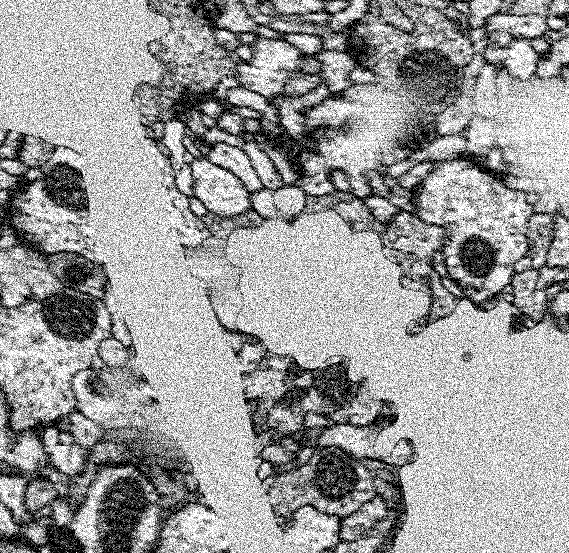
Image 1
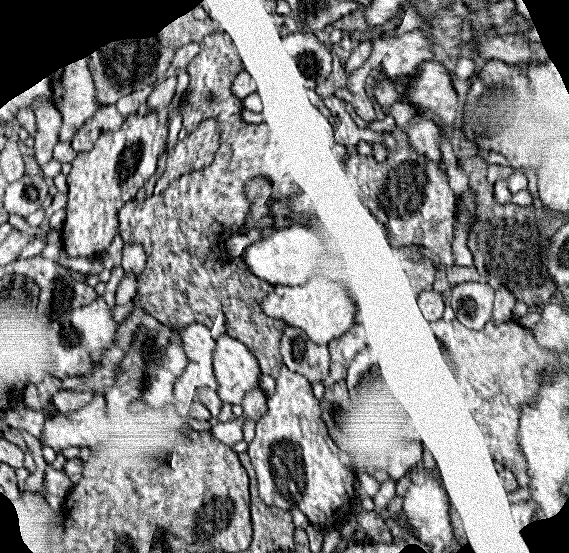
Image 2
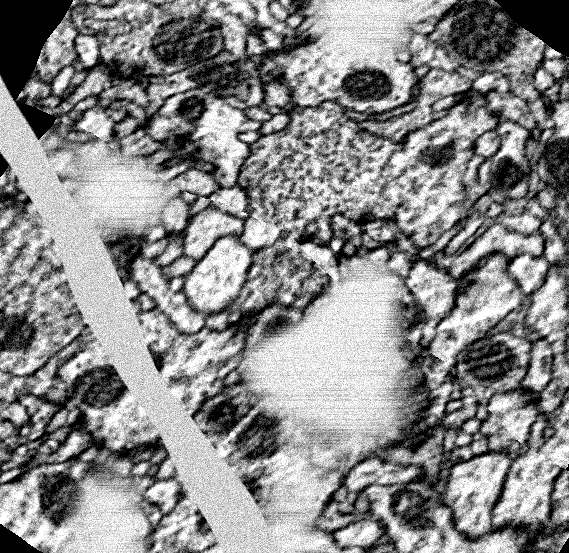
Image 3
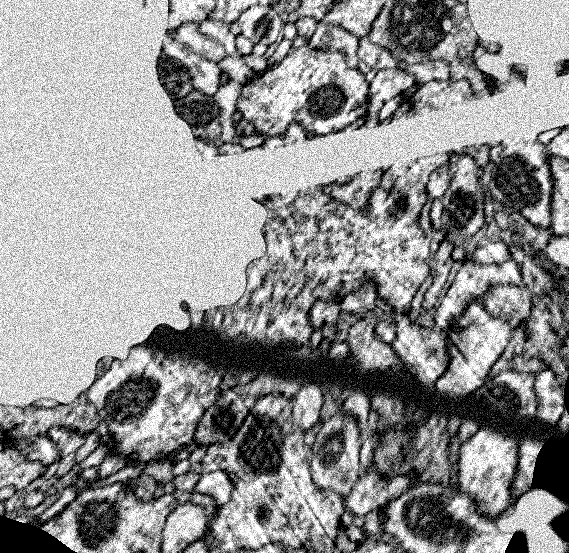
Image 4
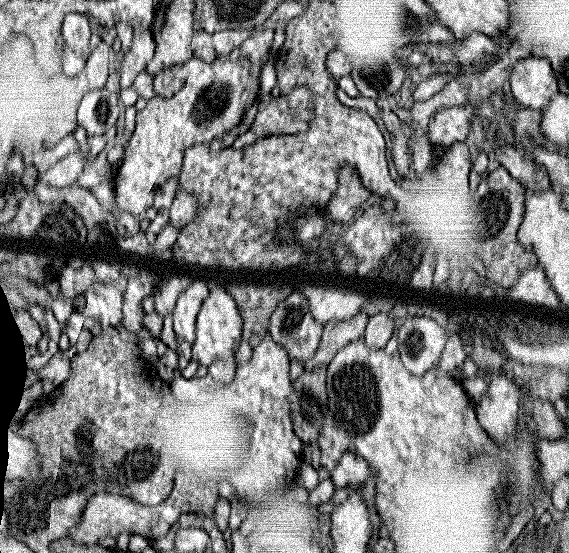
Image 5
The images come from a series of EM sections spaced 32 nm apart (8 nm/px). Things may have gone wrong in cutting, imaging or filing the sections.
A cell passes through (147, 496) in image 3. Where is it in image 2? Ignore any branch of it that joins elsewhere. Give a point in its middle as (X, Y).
(405, 454)

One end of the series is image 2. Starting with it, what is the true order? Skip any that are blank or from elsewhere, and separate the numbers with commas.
2, 5, 1, 4, 3

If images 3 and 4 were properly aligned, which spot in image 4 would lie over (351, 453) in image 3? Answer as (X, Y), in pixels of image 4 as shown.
(351, 469)

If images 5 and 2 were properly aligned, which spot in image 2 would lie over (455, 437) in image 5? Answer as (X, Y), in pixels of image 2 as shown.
(522, 362)

